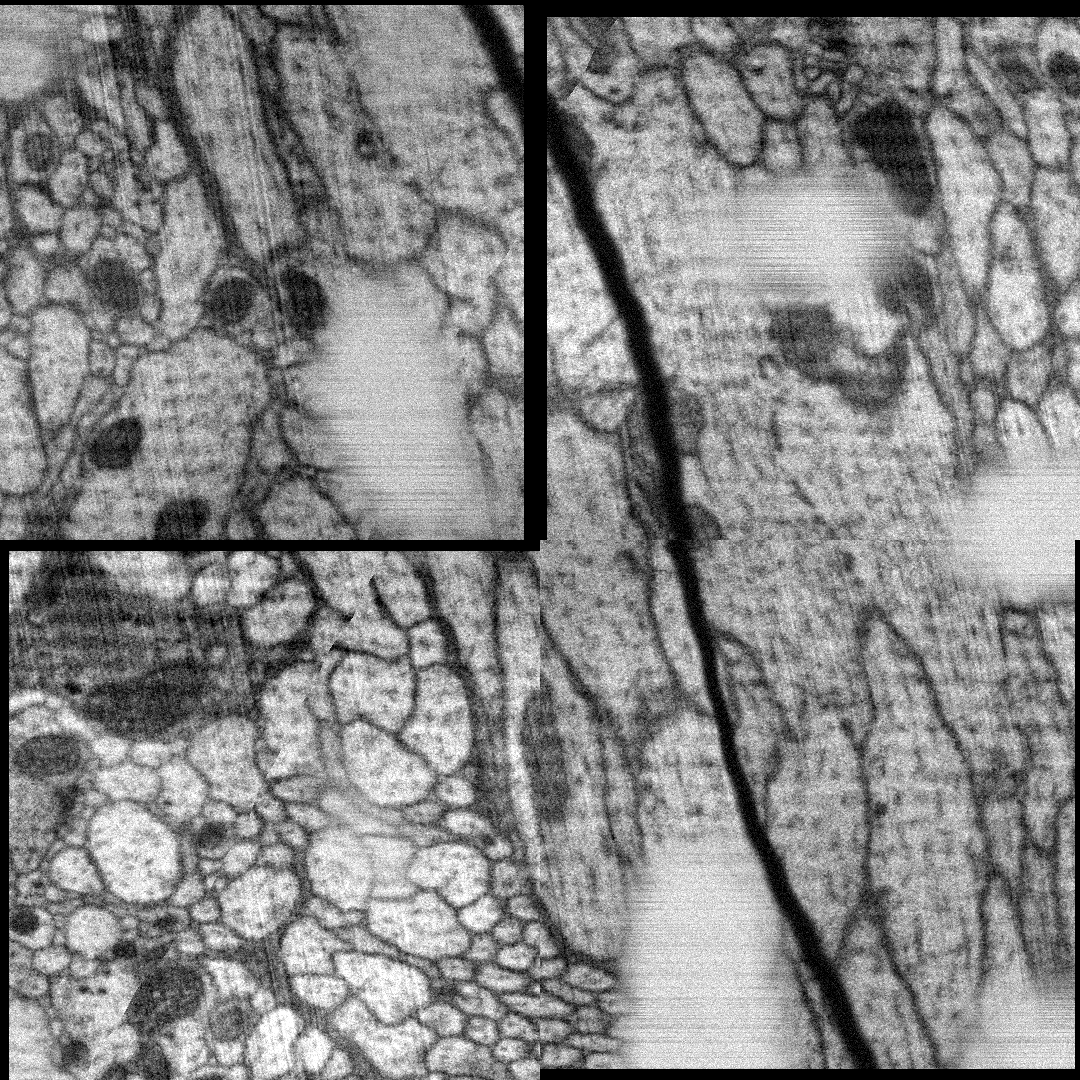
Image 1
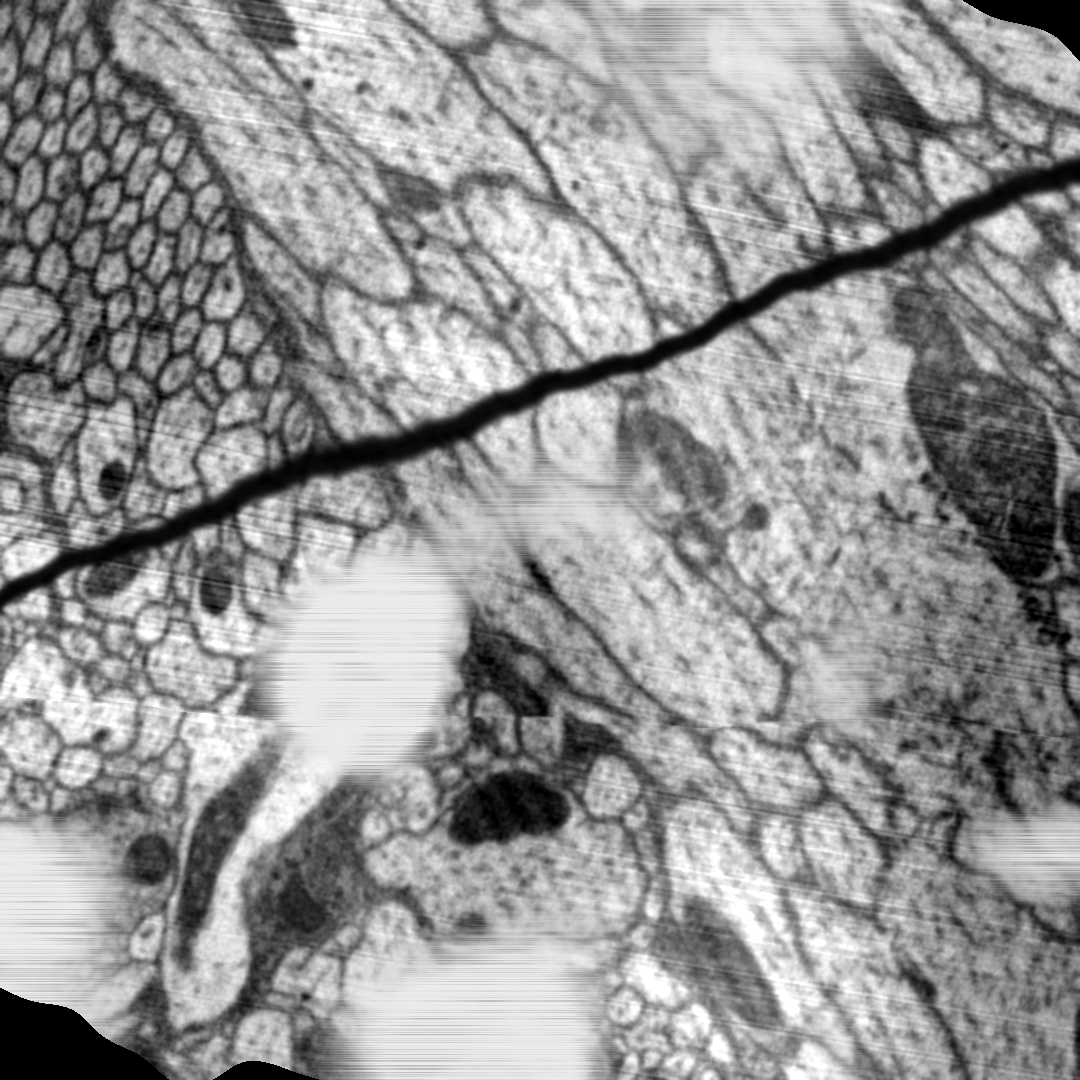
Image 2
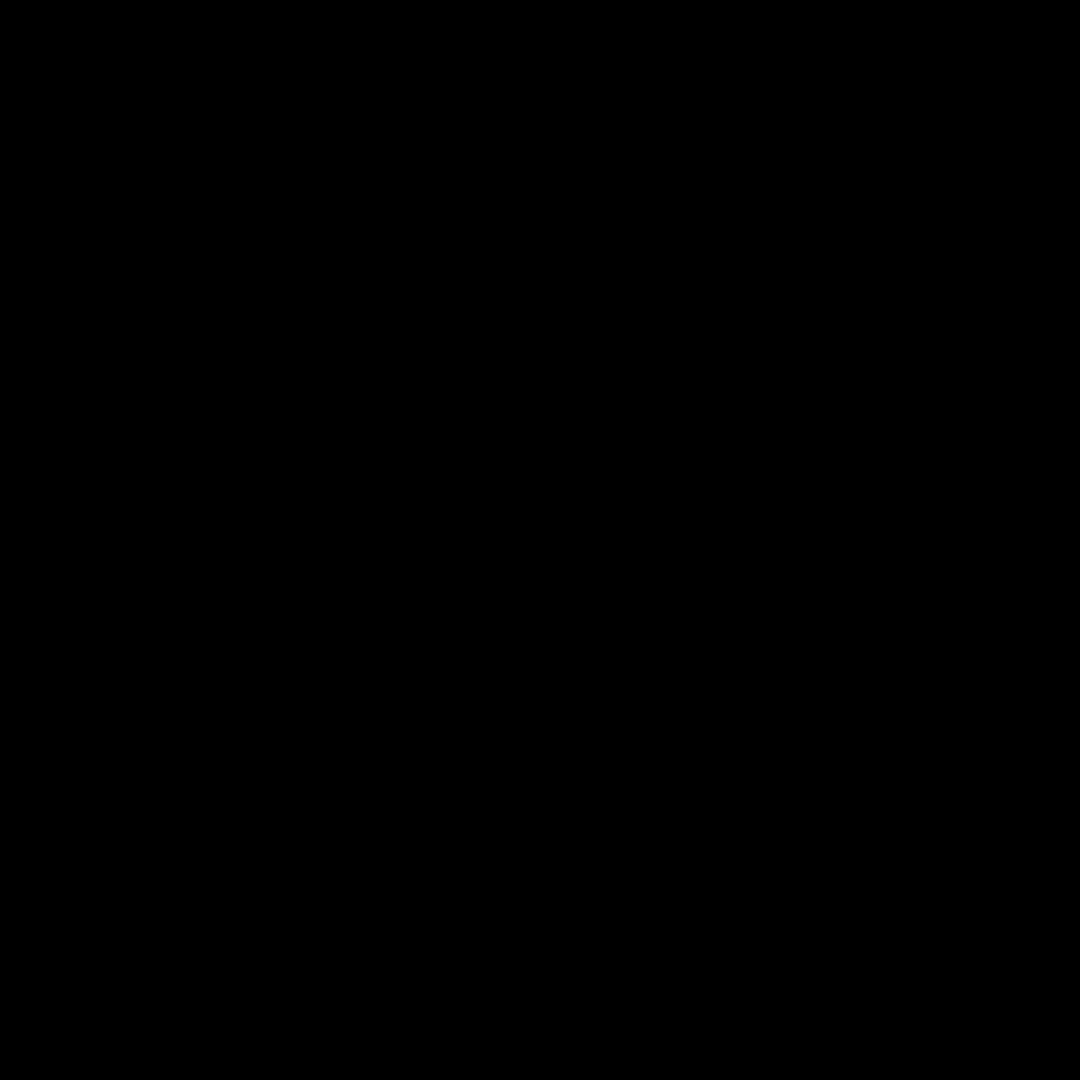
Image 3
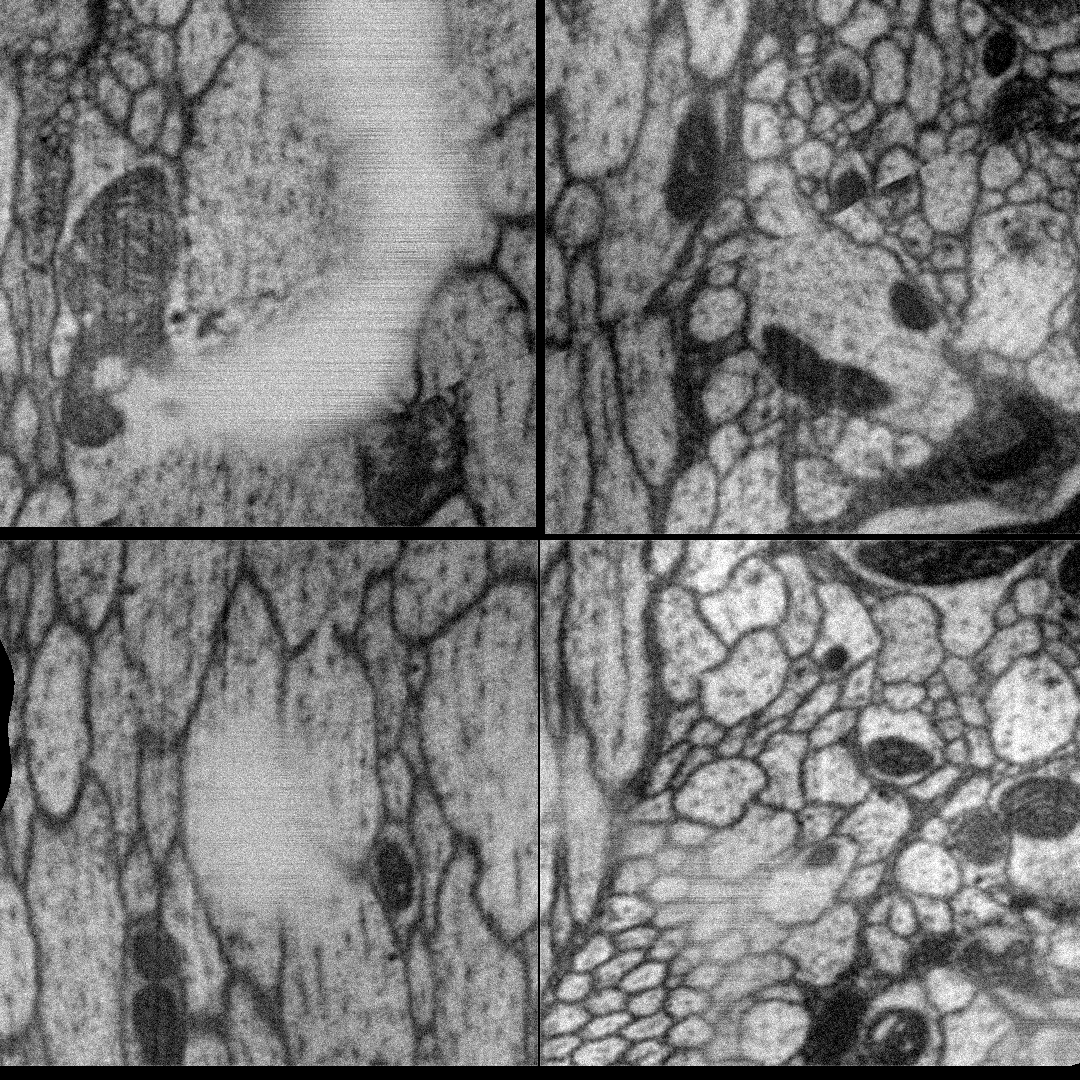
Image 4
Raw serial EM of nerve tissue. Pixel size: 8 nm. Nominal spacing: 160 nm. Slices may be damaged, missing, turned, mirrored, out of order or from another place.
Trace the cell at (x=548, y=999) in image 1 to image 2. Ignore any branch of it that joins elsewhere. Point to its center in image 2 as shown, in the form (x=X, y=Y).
(x=160, y=262)

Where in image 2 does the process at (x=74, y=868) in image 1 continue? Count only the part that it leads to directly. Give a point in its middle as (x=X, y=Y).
(x=75, y=768)

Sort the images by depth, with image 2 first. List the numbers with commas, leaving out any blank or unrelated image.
2, 4, 1

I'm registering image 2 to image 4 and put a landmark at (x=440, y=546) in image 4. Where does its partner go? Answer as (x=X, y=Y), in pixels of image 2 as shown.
(x=573, y=411)

